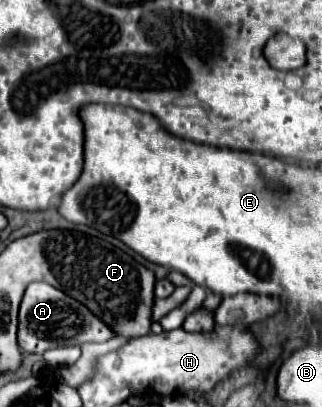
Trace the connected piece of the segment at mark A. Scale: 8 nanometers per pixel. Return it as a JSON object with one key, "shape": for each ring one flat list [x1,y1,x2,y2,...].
{"shape":[[46,282,28,284,22,304,20,304,20,324,18,324,18,344,28,354,42,354,54,346,68,344,86,344,86,342,104,342,112,338,114,332,102,324,88,308,78,304,74,298,66,296,58,288]]}

